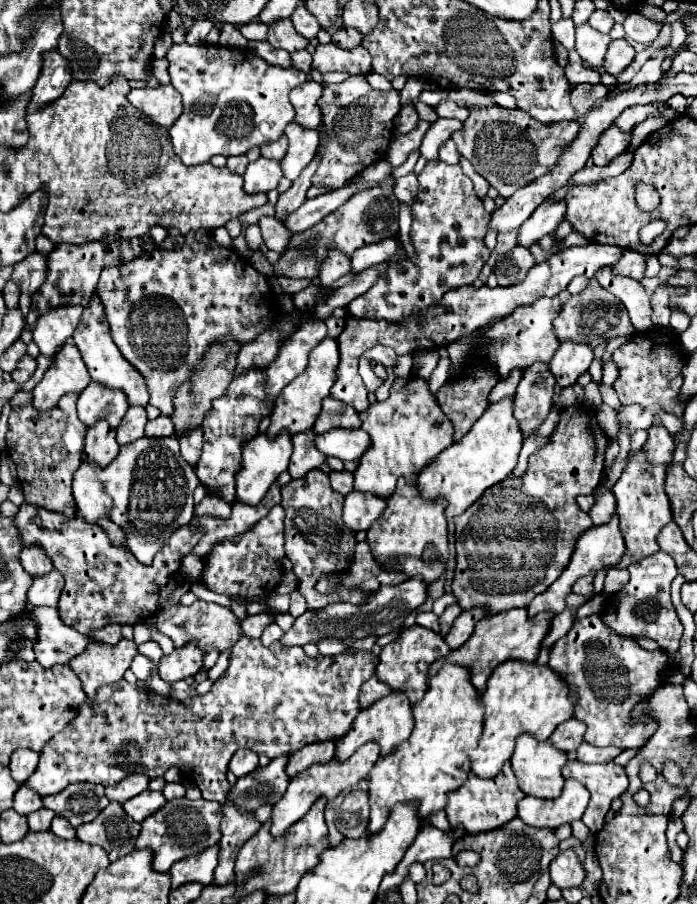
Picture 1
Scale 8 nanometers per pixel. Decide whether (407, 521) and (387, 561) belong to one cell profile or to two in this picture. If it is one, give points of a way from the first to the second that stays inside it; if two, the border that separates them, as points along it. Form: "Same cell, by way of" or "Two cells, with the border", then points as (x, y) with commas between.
Same cell, by way of (402, 548)

